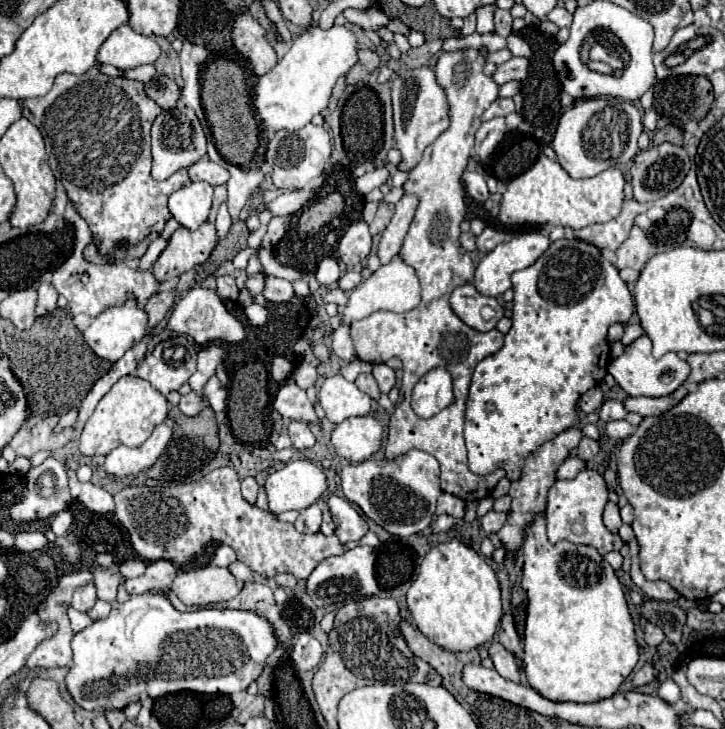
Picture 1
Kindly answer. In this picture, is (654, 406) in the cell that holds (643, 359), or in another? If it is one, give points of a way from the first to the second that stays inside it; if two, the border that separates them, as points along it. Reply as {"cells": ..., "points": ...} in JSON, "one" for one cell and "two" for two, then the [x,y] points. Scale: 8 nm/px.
{"cells":"two","points":[[629,396],[660,398],[661,396],[672,394],[683,385]]}

